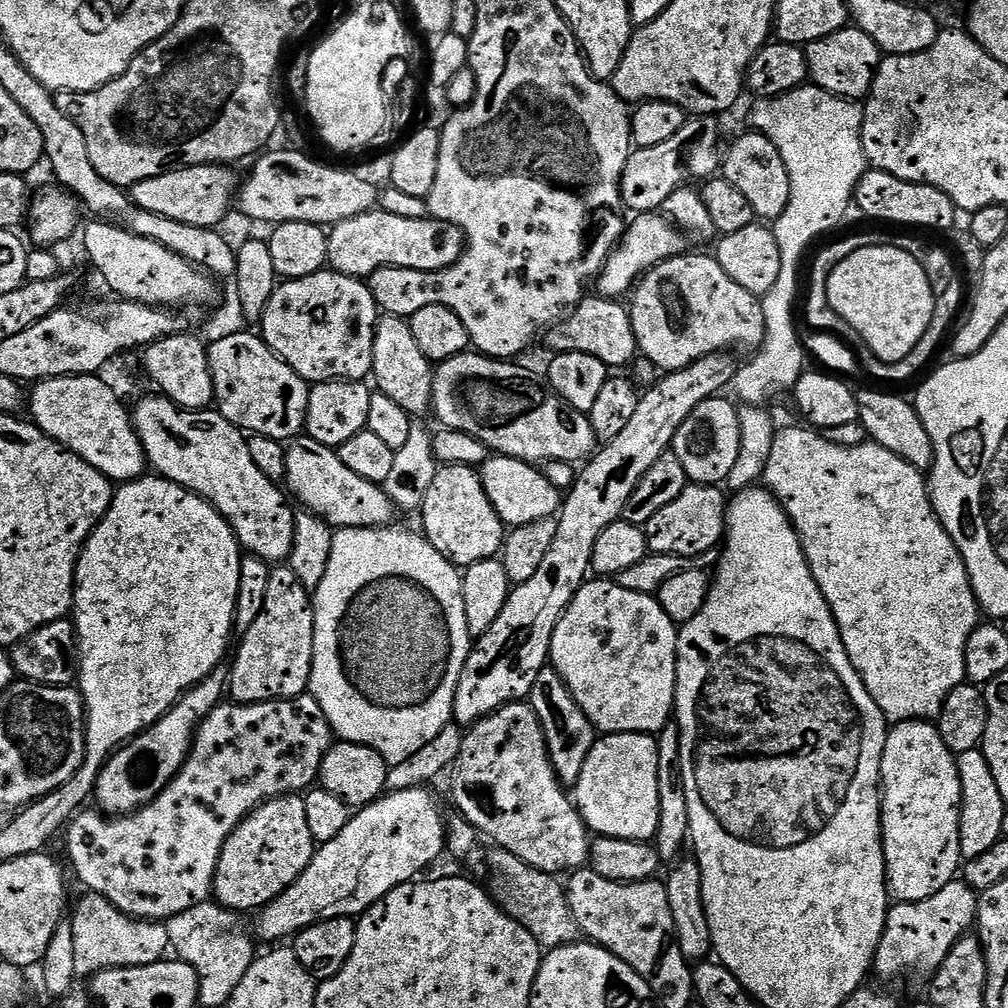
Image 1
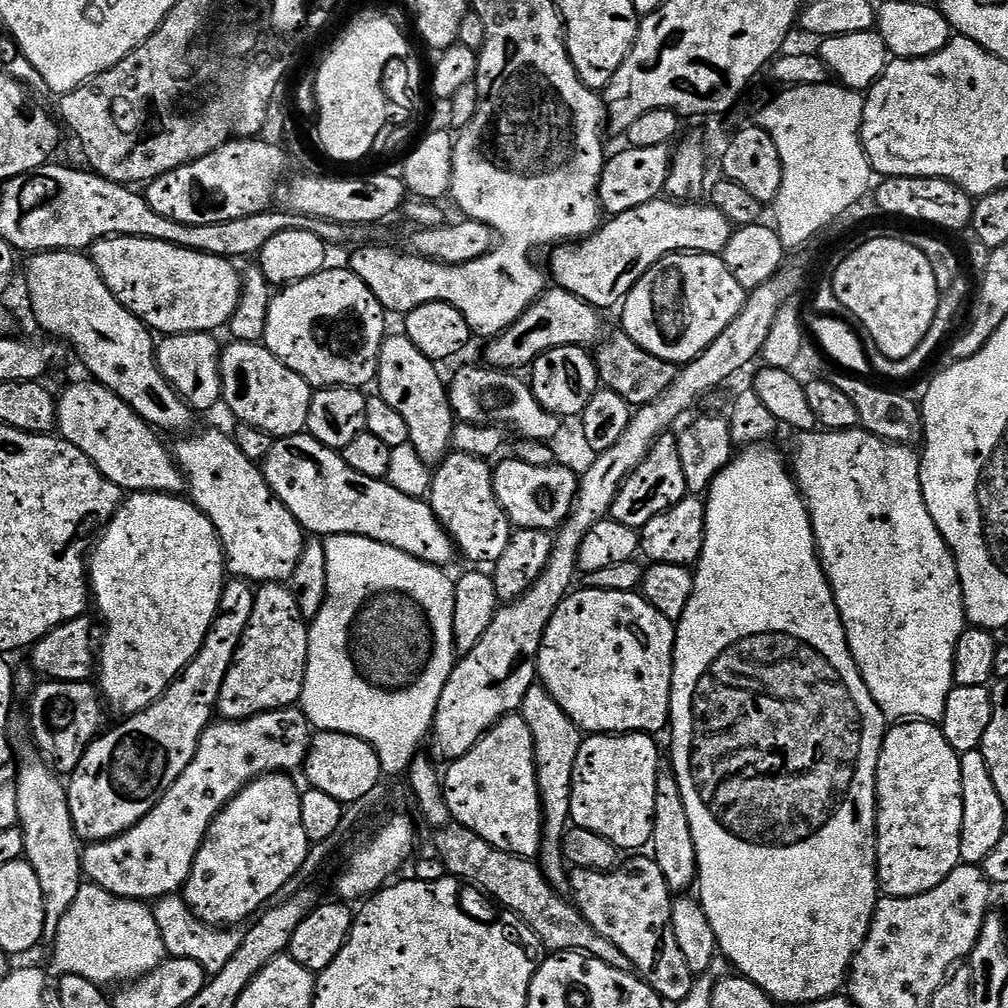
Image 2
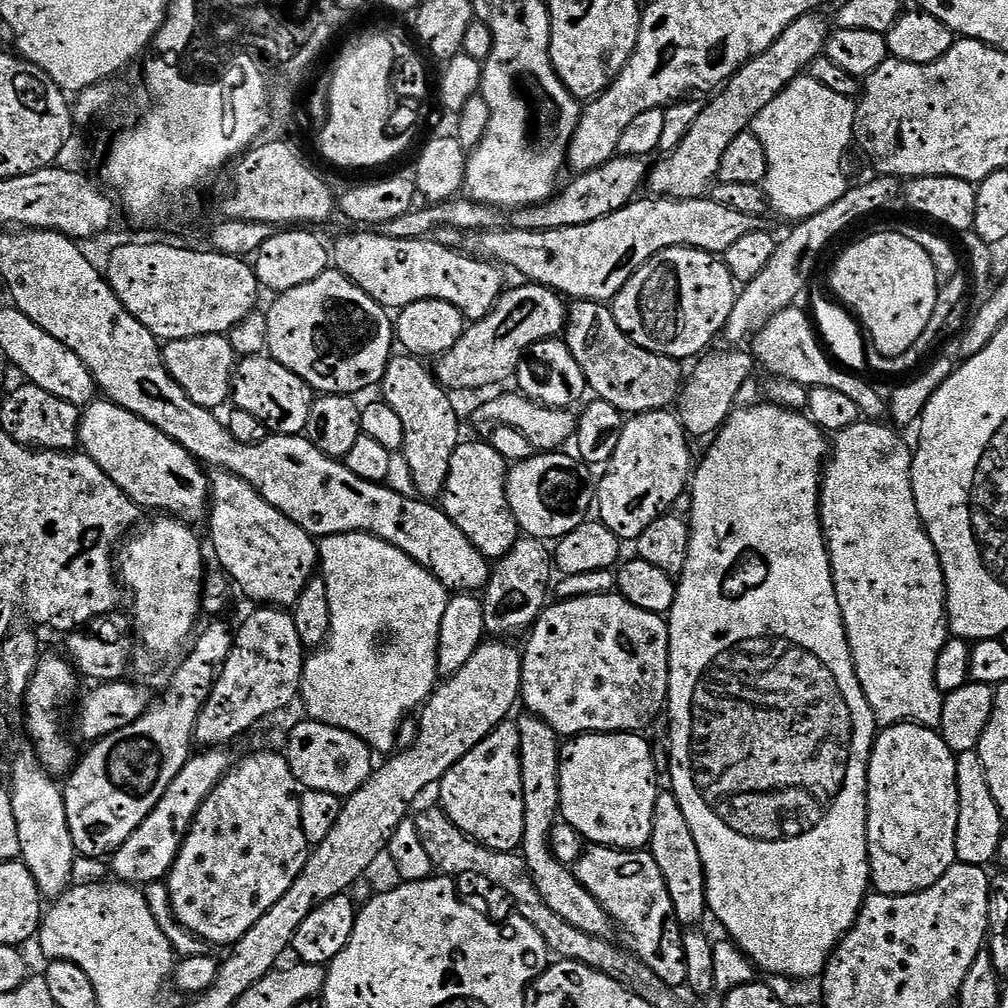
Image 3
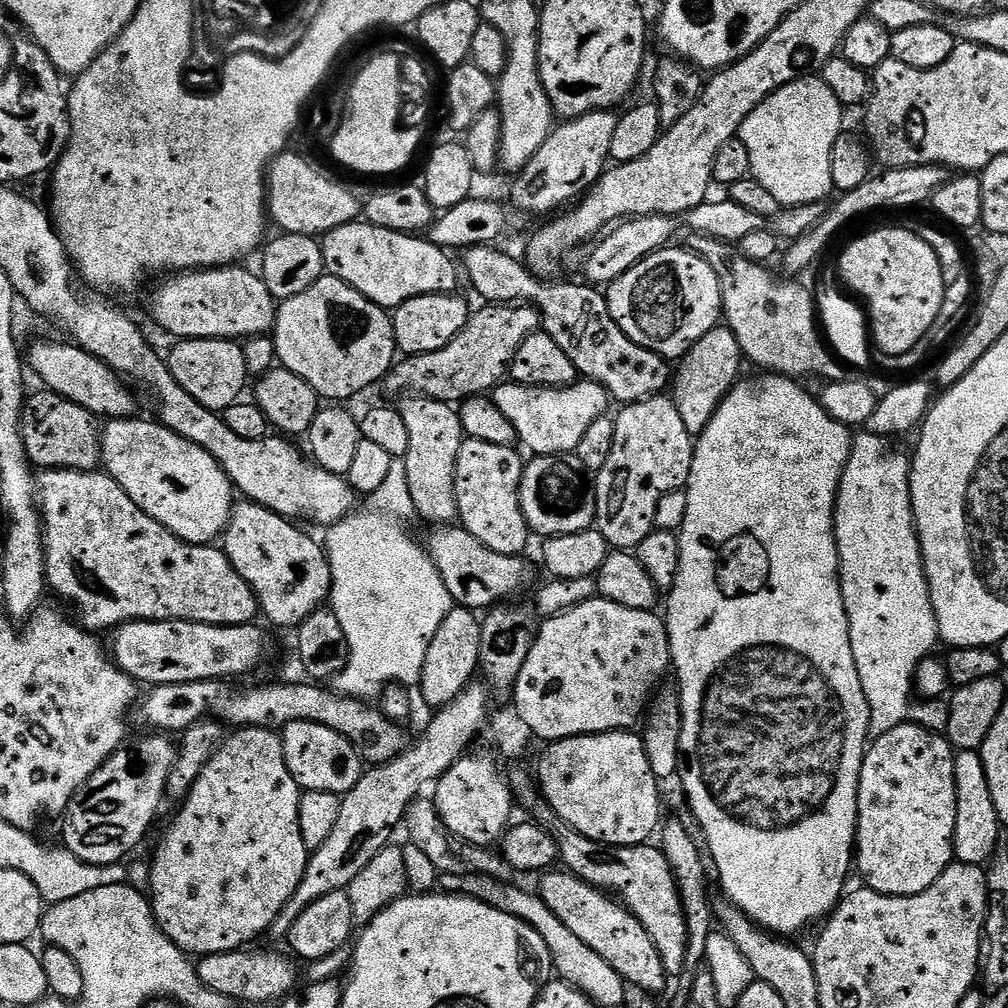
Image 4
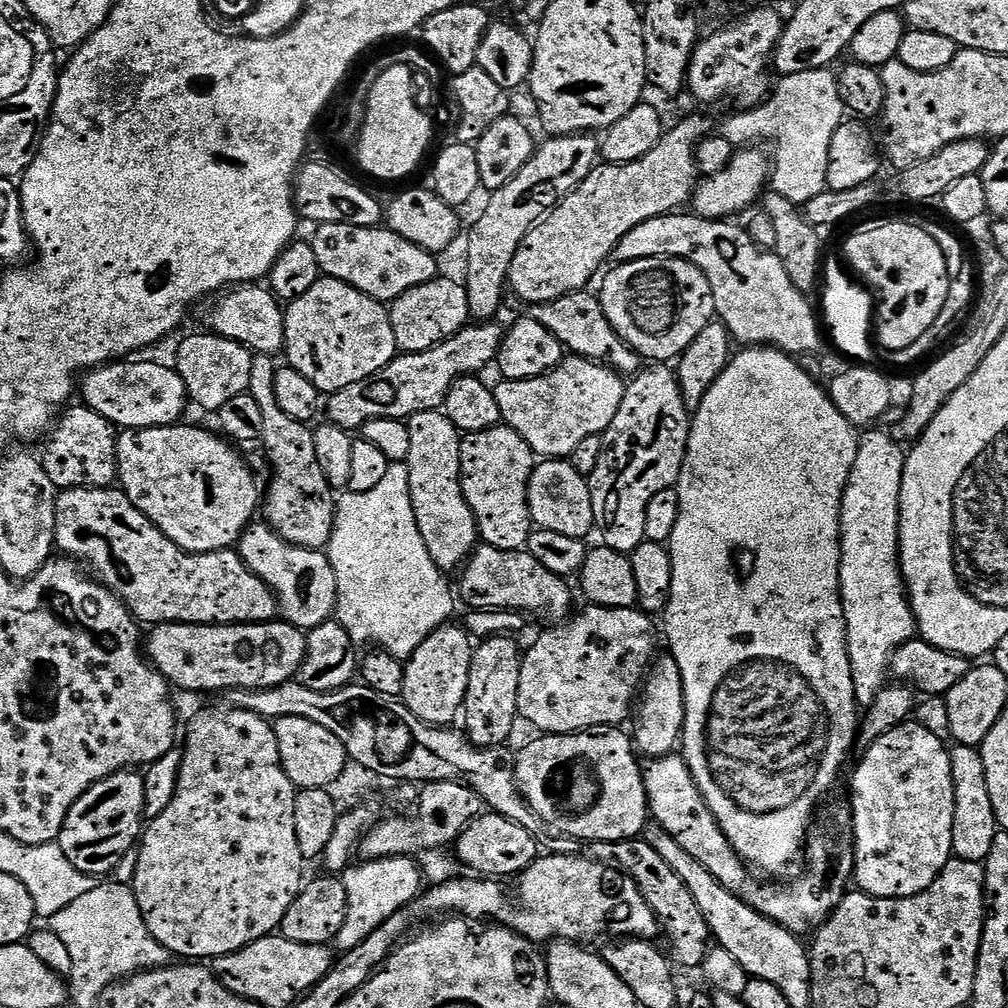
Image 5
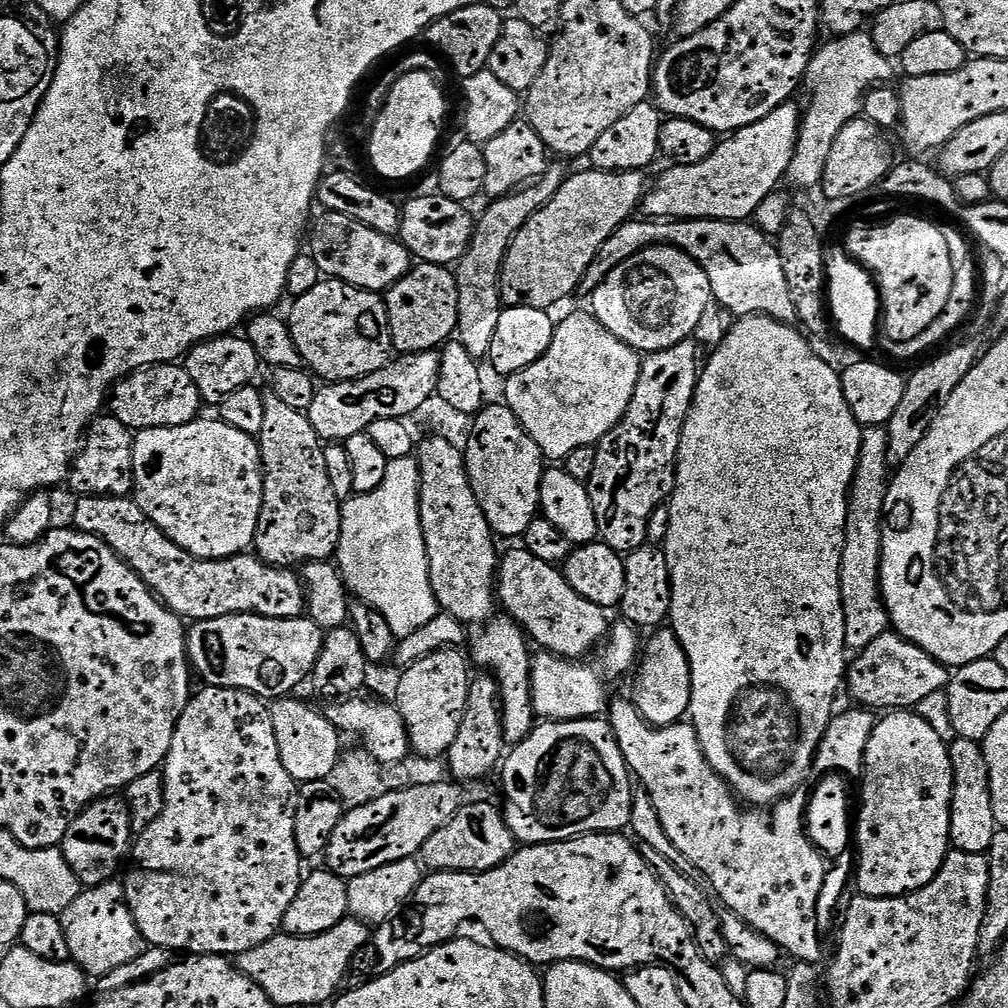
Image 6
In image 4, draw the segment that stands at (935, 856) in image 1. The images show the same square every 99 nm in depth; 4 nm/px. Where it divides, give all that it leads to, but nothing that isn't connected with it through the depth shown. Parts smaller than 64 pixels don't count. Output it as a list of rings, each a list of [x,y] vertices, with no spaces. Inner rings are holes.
[[[900,724],[894,730],[875,737],[867,745],[860,771],[860,785],[858,786],[858,804],[856,814],[856,851],[854,853],[854,864],[860,868],[860,876],[865,885],[881,892],[883,896],[913,896],[922,894],[932,885],[948,865],[953,863],[954,853],[952,850],[952,835],[956,829],[956,779],[954,778],[954,762],[956,761],[954,749],[943,735],[937,734],[929,729],[920,727],[919,724]]]

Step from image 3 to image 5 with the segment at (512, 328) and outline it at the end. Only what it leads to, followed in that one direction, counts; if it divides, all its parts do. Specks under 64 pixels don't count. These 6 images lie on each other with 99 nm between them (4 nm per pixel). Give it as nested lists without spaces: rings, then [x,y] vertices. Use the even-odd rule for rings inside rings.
[[[472,322],[461,332],[457,332],[449,340],[443,340],[438,346],[421,352],[405,352],[397,355],[384,369],[362,382],[354,382],[354,386],[346,386],[346,390],[338,390],[331,393],[326,400],[326,416],[331,423],[339,428],[349,430],[363,429],[366,422],[374,418],[394,418],[395,420],[407,421],[419,412],[435,412],[443,409],[446,394],[450,394],[450,386],[460,376],[474,376],[483,373],[483,368],[495,361],[500,352],[500,344],[504,340],[505,329],[499,328],[496,322]]]

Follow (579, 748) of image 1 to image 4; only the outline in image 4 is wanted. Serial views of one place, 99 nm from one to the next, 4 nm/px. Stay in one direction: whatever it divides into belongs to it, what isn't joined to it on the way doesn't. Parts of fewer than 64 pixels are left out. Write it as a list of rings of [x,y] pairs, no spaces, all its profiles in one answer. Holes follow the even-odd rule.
[[[567,870],[556,871],[545,871],[539,877],[538,894],[542,902],[550,906],[558,922],[562,922],[562,926],[571,930],[581,942],[586,942],[598,958],[606,958],[606,962],[610,962],[610,966],[614,966],[616,973],[628,984],[638,986],[645,994],[662,991],[666,981],[664,963],[658,954],[658,946],[654,946],[654,938],[646,934],[646,926],[642,926],[642,922],[638,922],[638,918],[634,918],[623,904],[593,884]]]

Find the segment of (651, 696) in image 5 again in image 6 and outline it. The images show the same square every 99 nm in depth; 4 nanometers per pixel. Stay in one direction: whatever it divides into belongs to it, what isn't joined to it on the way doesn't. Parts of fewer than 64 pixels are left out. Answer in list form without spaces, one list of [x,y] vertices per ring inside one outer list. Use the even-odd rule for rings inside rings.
[[[661,627],[653,631],[651,636],[652,641],[643,645],[642,655],[638,660],[634,703],[644,720],[658,728],[664,728],[667,724],[683,721],[689,715],[692,707],[692,670],[688,656],[671,627]]]

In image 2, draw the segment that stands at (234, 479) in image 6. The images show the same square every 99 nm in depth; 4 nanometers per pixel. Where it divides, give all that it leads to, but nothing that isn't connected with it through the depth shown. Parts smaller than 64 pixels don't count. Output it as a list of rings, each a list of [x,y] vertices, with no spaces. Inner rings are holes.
[[[83,378],[77,384],[72,384],[64,393],[59,393],[56,405],[56,423],[58,432],[63,439],[68,440],[110,482],[114,482],[121,490],[134,492],[166,492],[169,494],[180,494],[185,491],[186,481],[183,472],[180,471],[179,464],[176,463],[173,453],[164,449],[164,444],[159,440],[157,429],[148,424],[137,414],[122,398],[118,398],[106,386],[96,383],[91,378]]]

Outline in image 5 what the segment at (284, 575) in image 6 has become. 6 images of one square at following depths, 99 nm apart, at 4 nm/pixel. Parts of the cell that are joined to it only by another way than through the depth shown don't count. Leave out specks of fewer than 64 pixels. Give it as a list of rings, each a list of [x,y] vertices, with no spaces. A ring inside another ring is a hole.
[[[116,486],[110,488],[70,488],[61,491],[57,498],[55,547],[60,552],[61,550],[64,551],[61,553],[65,557],[77,562],[85,560],[97,572],[95,575],[98,577],[99,583],[110,589],[127,606],[129,612],[136,617],[137,621],[144,626],[158,624],[270,624],[278,616],[276,593],[272,591],[272,588],[265,580],[258,578],[258,574],[254,574],[244,565],[244,559],[240,557],[239,551],[188,552],[184,548],[178,547],[173,540],[166,538],[166,534],[162,534],[162,530],[158,530],[158,526],[154,526],[154,522],[150,522],[150,518],[146,518],[146,514],[142,514],[142,510],[138,510],[138,506],[134,506],[134,502],[130,502],[130,498],[126,493]]]

